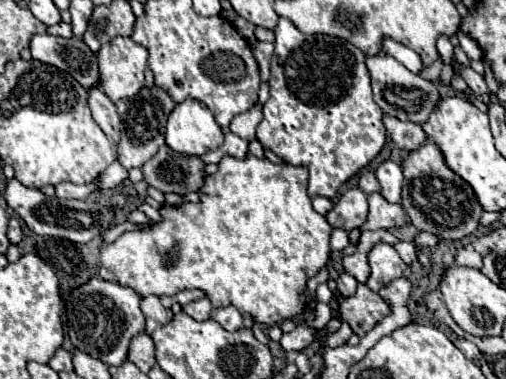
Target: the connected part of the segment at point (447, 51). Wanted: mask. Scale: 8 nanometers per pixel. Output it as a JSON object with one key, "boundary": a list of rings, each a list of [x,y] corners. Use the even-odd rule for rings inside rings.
{"boundary":[[[440,35],[440,37],[438,37],[438,53],[440,53],[440,57],[444,59],[444,63],[450,63],[452,57],[454,57],[452,43],[450,43],[450,39],[448,39],[446,35]]]}

